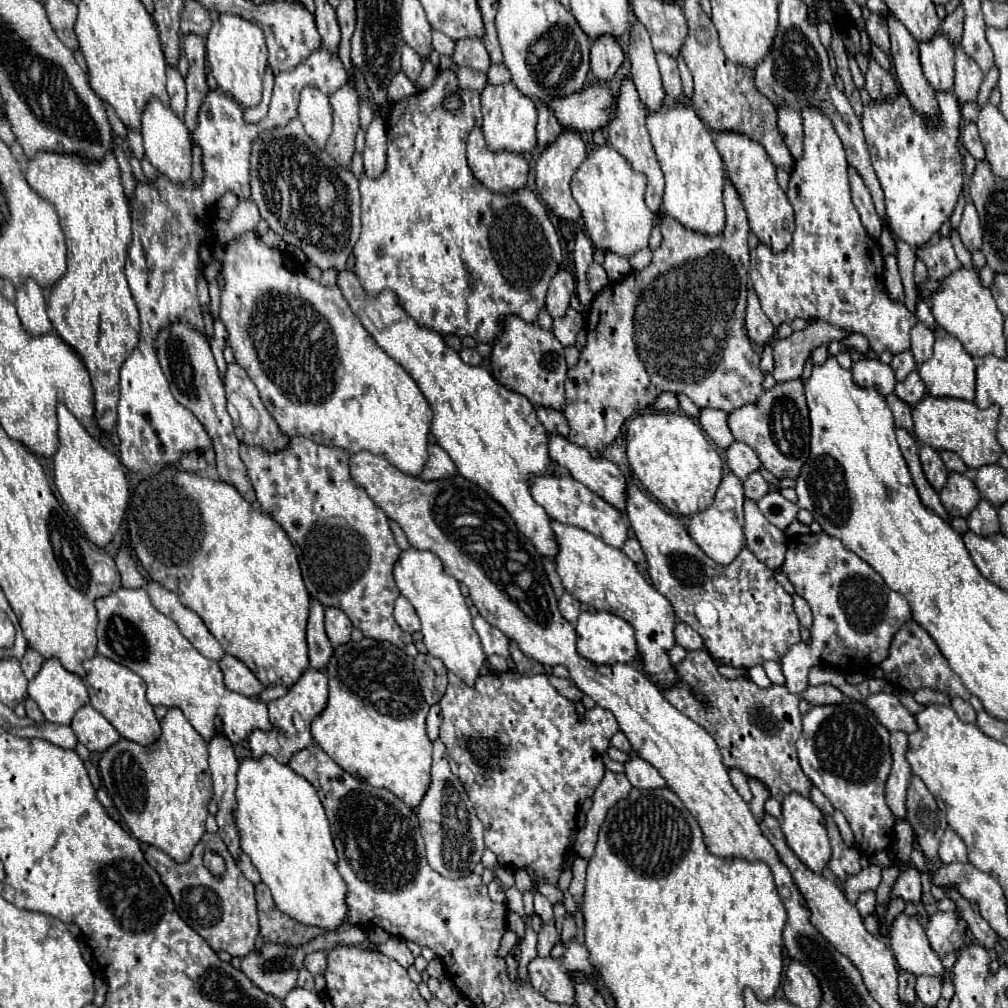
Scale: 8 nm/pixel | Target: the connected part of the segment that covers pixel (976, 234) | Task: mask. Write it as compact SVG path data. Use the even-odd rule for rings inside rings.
M966 203L966 207L964 207L964 213L962 213L962 219L958 225L958 233L960 233L964 247L970 253L982 249L982 227L980 227L980 219L978 219L978 213L972 203Z

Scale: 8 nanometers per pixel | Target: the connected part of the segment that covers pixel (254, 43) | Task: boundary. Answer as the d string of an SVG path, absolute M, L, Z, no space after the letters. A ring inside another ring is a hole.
M220 15L216 21L212 21L212 29L206 37L206 59L214 79L218 81L218 87L226 95L232 95L240 107L256 107L260 103L262 77L268 63L266 39L260 27L238 15Z

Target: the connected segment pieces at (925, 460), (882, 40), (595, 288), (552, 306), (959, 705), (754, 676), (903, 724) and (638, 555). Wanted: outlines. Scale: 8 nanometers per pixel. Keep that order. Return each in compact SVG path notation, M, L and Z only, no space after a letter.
M924 445L920 449L920 461L922 461L922 469L926 473L926 479L932 483L932 487L936 491L940 491L944 487L944 483L946 483L948 471L946 471L946 467L944 467L938 451L932 449L932 447L928 447L928 445Z
M872 13L866 21L866 31L868 37L874 45L878 45L886 55L890 55L890 37L888 37L888 27L886 27L886 19L882 19L880 15Z
M592 263L586 271L586 281L588 281L588 287L592 293L598 293L602 291L606 285L608 285L608 277L606 277L606 271L602 265L598 263Z
M558 269L558 273L550 281L548 295L546 295L546 309L552 317L562 317L566 313L574 287L576 287L574 275L566 269Z
M952 699L952 709L956 711L958 719L964 721L964 723L976 723L976 711L972 709L972 705L964 699Z
M754 665L752 669L748 669L748 677L750 677L760 689L768 689L768 687L772 685L772 681L768 679L768 675L766 675L766 671L764 671L762 665Z
M876 693L870 695L864 703L888 731L904 731L904 733L916 731L914 715L902 707L896 695Z
M628 539L628 541L624 543L622 551L624 551L624 553L626 553L634 563L642 563L642 561L644 561L644 553L642 553L640 543L638 543L636 539Z

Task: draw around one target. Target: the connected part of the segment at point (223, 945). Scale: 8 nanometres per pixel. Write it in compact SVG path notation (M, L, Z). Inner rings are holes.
M206 833L200 843L194 847L192 857L186 863L174 863L164 851L156 847L148 847L146 851L148 863L158 871L162 883L168 887L178 915L188 923L210 947L212 951L226 951L232 957L244 957L254 949L254 941L258 937L258 915L256 915L256 899L254 885L242 875L224 841L216 833ZM210 849L216 855L222 855L226 861L226 871L216 877L204 865L204 851Z

